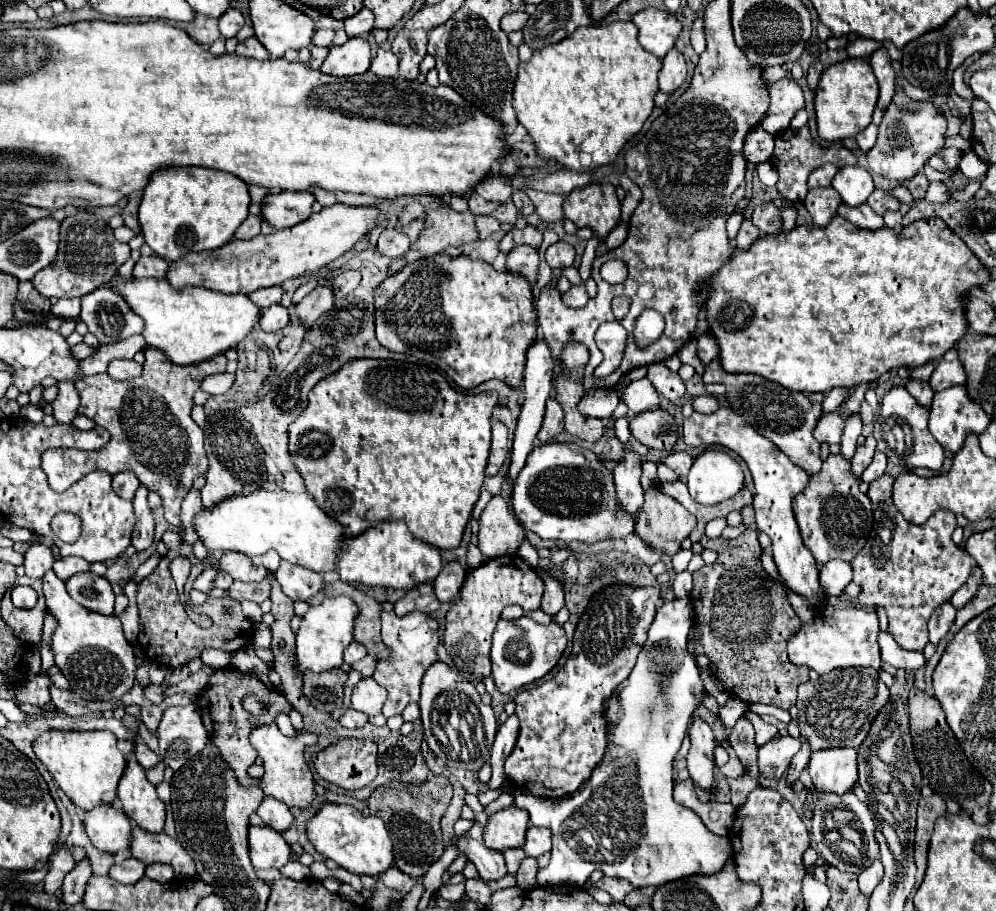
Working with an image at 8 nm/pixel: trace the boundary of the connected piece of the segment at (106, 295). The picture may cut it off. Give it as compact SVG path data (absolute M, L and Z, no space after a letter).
M109 286L81 298L79 318L89 326L89 332L97 336L99 344L113 344L143 332L143 320L137 318L127 302Z

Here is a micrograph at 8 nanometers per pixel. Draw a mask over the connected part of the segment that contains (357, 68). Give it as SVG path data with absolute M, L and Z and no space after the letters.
M351 38L343 46L329 48L329 54L319 70L331 76L355 76L367 72L369 64L371 54L367 40Z

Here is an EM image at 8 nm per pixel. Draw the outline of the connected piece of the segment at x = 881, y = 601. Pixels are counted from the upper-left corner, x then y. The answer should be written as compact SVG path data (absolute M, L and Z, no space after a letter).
M889 500L889 502L881 502L881 504L875 506L875 524L873 524L873 530L871 530L871 538L867 540L867 546L861 550L861 554L851 562L851 566L853 566L853 582L861 586L861 594L859 594L859 598L857 598L859 604L861 604L861 606L871 606L871 608L883 606L885 612L887 612L887 618L889 618L889 632L893 634L895 642L897 642L901 648L905 648L905 650L919 650L919 652L921 652L921 650L925 648L925 644L929 642L927 622L929 622L931 614L935 612L937 606L941 606L943 602L949 602L949 600L951 600L951 596L967 582L967 578L971 576L971 570L977 566L977 562L967 554L967 550L965 550L965 548L959 548L959 546L951 540L951 534L953 534L955 528L957 528L955 514L947 514L947 510L945 510L945 512L939 510L939 514L933 514L923 526L915 526L915 524L907 522L907 520L903 518L903 514L899 514L899 510L895 510L895 504L893 504L891 500Z

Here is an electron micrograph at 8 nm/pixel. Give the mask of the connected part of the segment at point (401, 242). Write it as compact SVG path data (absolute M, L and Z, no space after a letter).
M385 228L377 240L377 250L389 258L399 258L405 256L409 250L411 242L407 238L405 232L401 230L393 230L393 228Z

